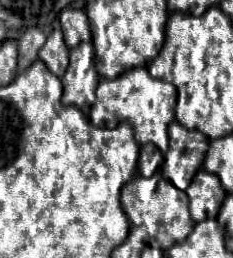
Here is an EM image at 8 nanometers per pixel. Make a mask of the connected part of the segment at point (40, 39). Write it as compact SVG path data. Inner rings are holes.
M39 28L25 30L25 34L18 39L19 72L23 72L25 68L29 68L37 60L37 54L39 54L39 50L41 50L43 44L45 44L43 30L39 30Z

